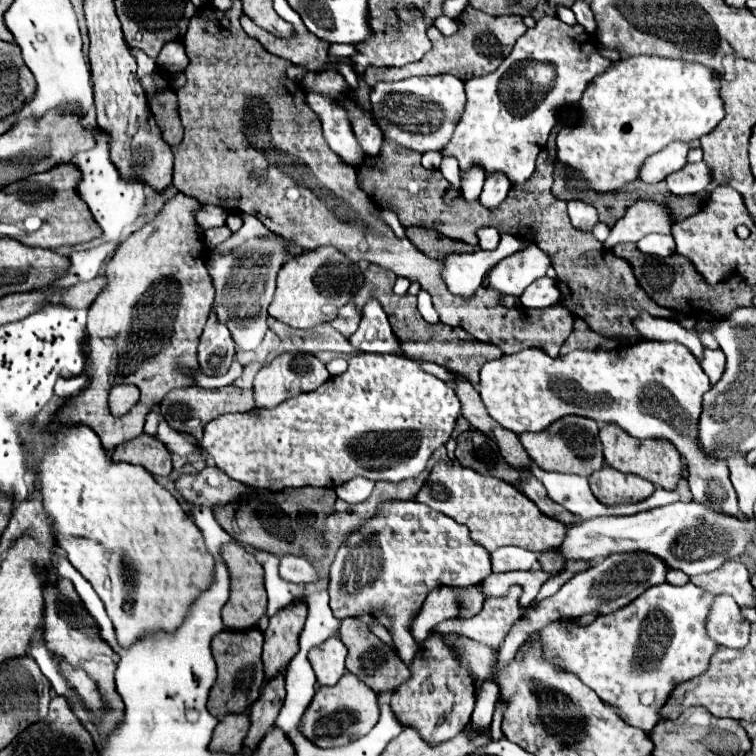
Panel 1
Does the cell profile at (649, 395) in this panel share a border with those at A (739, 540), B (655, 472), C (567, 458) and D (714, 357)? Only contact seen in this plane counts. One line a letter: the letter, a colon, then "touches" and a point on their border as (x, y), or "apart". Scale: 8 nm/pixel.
A: touches (715, 509)
B: touches (646, 438)
C: touches (560, 418)
D: touches (704, 372)

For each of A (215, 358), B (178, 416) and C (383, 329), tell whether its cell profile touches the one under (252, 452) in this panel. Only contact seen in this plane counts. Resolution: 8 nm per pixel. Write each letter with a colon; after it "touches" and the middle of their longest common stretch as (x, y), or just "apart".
A: apart
B: touches (220, 416)
C: touches (381, 353)

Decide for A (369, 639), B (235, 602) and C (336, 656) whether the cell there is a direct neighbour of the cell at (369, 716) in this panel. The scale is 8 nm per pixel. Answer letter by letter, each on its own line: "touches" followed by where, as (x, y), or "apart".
A: touches (363, 682)
B: apart
C: touches (332, 684)

